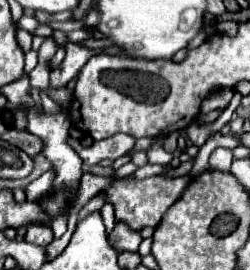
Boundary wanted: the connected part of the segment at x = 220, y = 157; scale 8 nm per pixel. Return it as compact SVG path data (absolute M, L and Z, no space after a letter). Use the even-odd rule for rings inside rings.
M216 148L210 156L210 168L228 172L232 164L232 150L230 148Z

